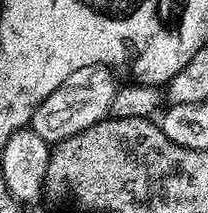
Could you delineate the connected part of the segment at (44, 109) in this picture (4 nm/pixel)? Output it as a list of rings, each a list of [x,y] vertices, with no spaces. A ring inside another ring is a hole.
[[[100,65],[83,68],[70,74],[66,82],[58,86],[45,102],[39,104],[31,116],[29,127],[52,146],[97,124],[109,115],[112,108],[116,89],[116,81],[114,82],[112,76],[113,73],[109,69]]]

